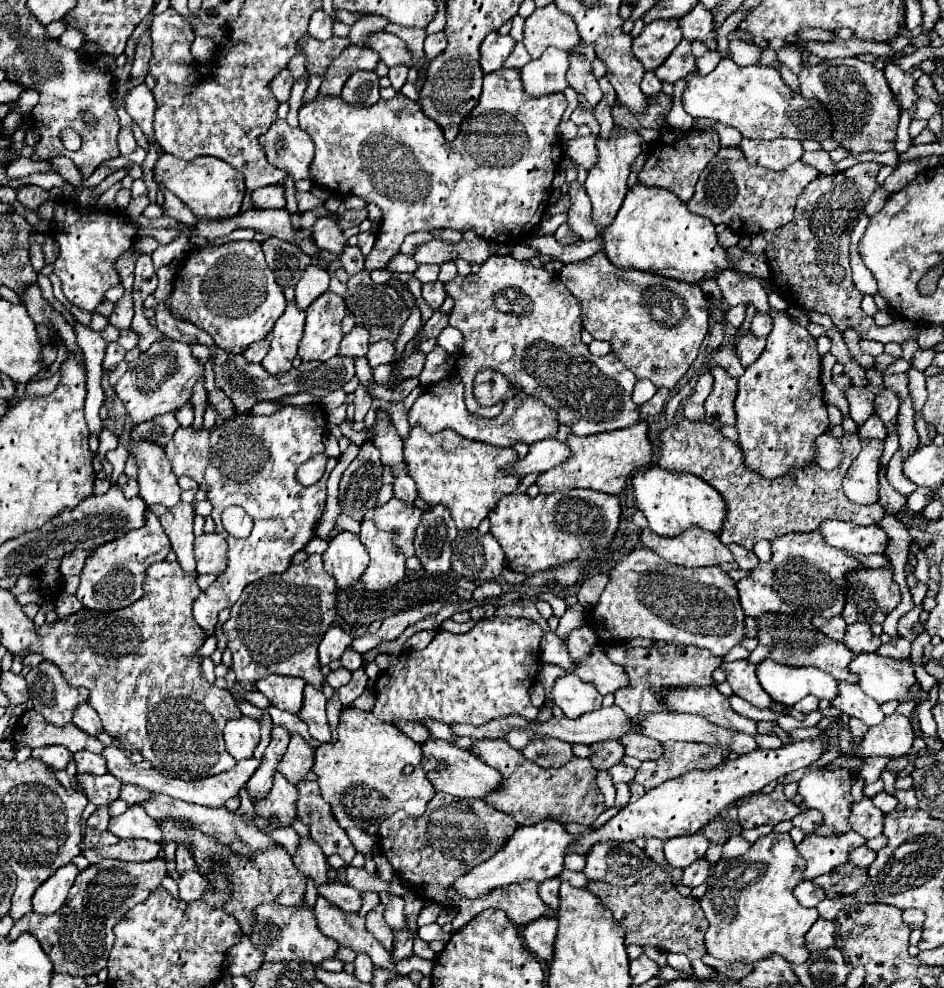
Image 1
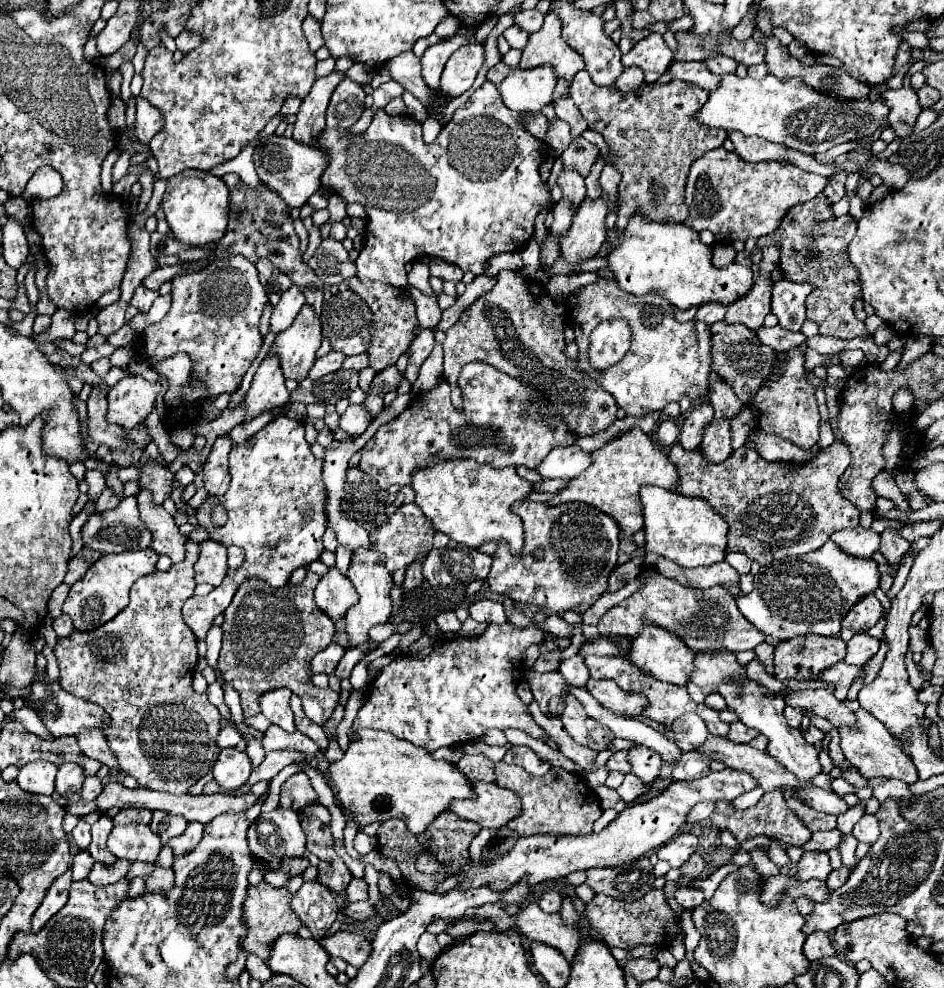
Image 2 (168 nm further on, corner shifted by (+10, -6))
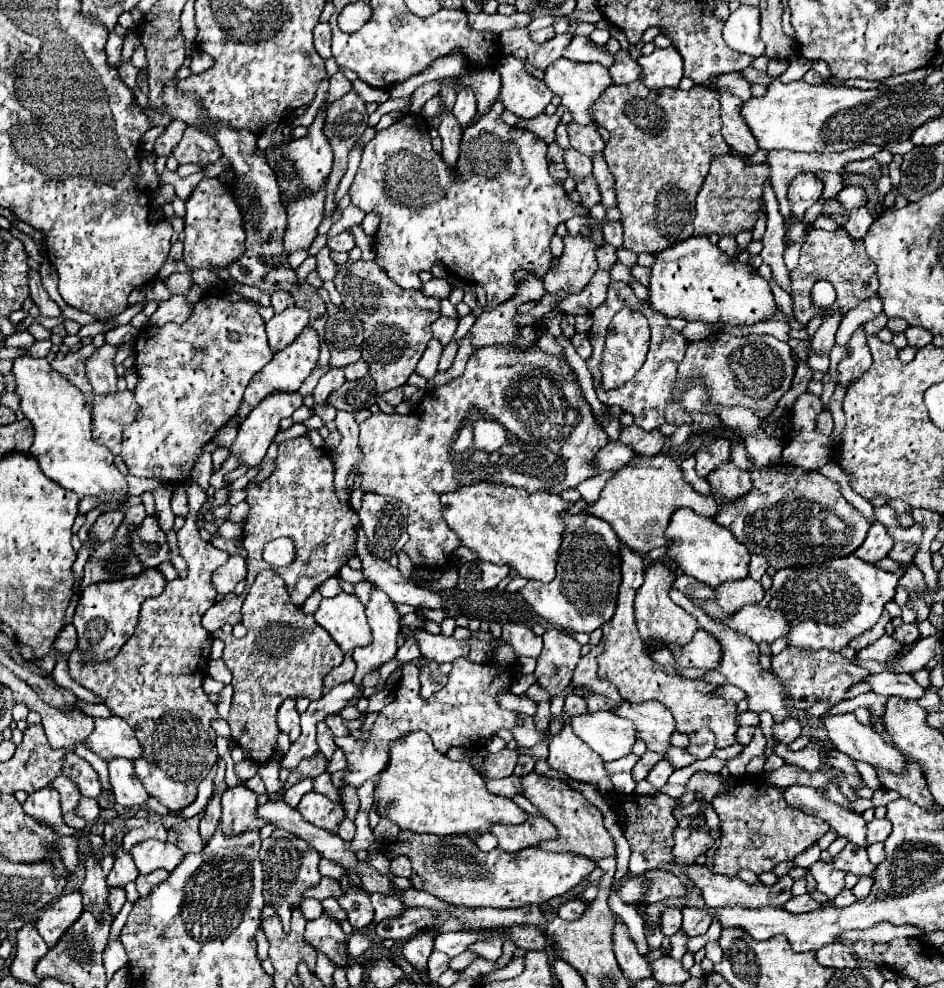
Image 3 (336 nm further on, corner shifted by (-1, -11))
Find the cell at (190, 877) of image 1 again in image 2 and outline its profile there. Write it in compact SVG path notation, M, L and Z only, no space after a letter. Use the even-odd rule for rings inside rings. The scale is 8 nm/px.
M156 867L148 877L144 877L144 883L146 883L146 891L168 893L168 889L174 887L174 871Z

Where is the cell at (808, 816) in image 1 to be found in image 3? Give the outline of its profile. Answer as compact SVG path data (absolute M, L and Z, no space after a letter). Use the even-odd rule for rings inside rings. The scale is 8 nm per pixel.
M851 842L831 860L831 864L837 870L851 872L851 874L857 874L857 876L861 876L861 874L873 876L873 870L875 870L875 866L867 858L865 846L855 846Z

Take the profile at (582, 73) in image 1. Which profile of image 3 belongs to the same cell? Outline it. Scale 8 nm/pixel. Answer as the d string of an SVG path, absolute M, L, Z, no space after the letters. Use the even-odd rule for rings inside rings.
M569 122L567 124L567 132L569 132L569 138L571 138L571 146L575 150L579 150L581 154L593 156L593 154L597 154L597 152L601 152L605 148L605 142L601 140L601 136L597 132L597 124L595 122L591 122L587 126Z

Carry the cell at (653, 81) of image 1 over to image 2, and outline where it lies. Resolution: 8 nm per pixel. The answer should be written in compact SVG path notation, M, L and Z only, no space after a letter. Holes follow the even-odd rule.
M626 67L624 73L616 79L616 87L622 91L622 93L628 93L636 87L640 87L644 83L644 75L638 67Z

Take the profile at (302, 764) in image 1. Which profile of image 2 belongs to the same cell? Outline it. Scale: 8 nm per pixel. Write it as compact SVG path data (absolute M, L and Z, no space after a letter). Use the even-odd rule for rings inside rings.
M304 771L292 775L284 785L280 793L280 807L284 809L304 809L304 805L312 805L312 801L318 801L316 791L310 785L310 779Z

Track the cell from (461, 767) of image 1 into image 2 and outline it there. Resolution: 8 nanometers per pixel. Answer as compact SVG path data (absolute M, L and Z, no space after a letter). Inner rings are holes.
M476 781L472 783L476 791L476 799L462 799L452 801L452 813L460 815L462 819L474 821L486 829L502 829L508 821L520 815L520 797L496 783Z

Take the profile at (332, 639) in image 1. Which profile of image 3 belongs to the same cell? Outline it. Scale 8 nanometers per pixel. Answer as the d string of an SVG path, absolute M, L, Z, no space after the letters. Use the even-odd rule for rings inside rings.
M347 652L345 658L343 658L343 662L341 662L339 666L335 666L335 668L325 676L325 686L327 686L327 688L333 688L333 686L337 686L337 684L343 684L343 682L351 680L353 674L355 674L355 662L353 662L351 654Z

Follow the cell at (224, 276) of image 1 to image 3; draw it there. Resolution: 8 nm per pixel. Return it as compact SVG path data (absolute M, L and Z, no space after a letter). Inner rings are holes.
M207 292L195 304L187 322L159 328L147 326L141 330L135 342L135 370L139 374L135 398L141 410L139 418L125 428L121 442L121 458L127 464L129 474L161 478L165 482L185 482L189 478L189 472L201 454L201 446L239 410L251 376L273 358L265 322L257 312L257 306L259 304L249 298L231 300L225 292Z

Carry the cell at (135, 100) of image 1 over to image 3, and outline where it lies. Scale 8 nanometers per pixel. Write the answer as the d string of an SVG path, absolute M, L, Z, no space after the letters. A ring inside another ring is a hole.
M171 120L169 124L167 124L167 128L165 128L165 132L157 138L157 142L155 142L155 154L157 156L169 156L171 154L171 150L173 150L173 146L181 140L181 136L183 136L183 130L187 128L187 124L185 122L179 122L179 120Z

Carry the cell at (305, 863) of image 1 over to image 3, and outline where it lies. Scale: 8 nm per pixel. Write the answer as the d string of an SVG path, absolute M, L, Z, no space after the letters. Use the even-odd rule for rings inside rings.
M325 912L307 922L307 930L305 930L305 938L307 942L311 942L315 946L315 950L325 952L335 966L345 966L347 964L347 940L345 940L345 932L341 930L341 922L327 916Z

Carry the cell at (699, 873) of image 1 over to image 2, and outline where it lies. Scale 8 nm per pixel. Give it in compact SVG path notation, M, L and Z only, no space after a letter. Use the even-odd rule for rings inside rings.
M684 887L684 889L678 889L676 891L676 901L682 909L696 909L702 901L704 901L704 895L700 889L694 889L694 887Z

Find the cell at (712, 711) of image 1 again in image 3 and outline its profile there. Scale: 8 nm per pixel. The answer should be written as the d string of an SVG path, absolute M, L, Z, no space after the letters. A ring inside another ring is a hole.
M623 546L623 550L621 550L621 574L623 574L623 580L621 580L619 598L617 598L617 610L615 610L613 618L601 626L607 646L605 646L605 652L597 658L599 660L599 678L615 684L621 698L625 698L629 702L645 702L645 700L663 702L675 718L675 730L681 734L689 734L693 730L707 726L717 736L717 748L727 748L727 746L735 744L737 704L733 700L709 696L709 688L715 688L715 684L707 684L703 680L679 678L679 676L671 676L671 674L659 670L657 664L649 658L649 654L641 652L641 648L653 648L653 646L647 646L639 638L637 622L635 622L635 594L643 584L645 564L643 564L641 554L635 554L627 546Z

